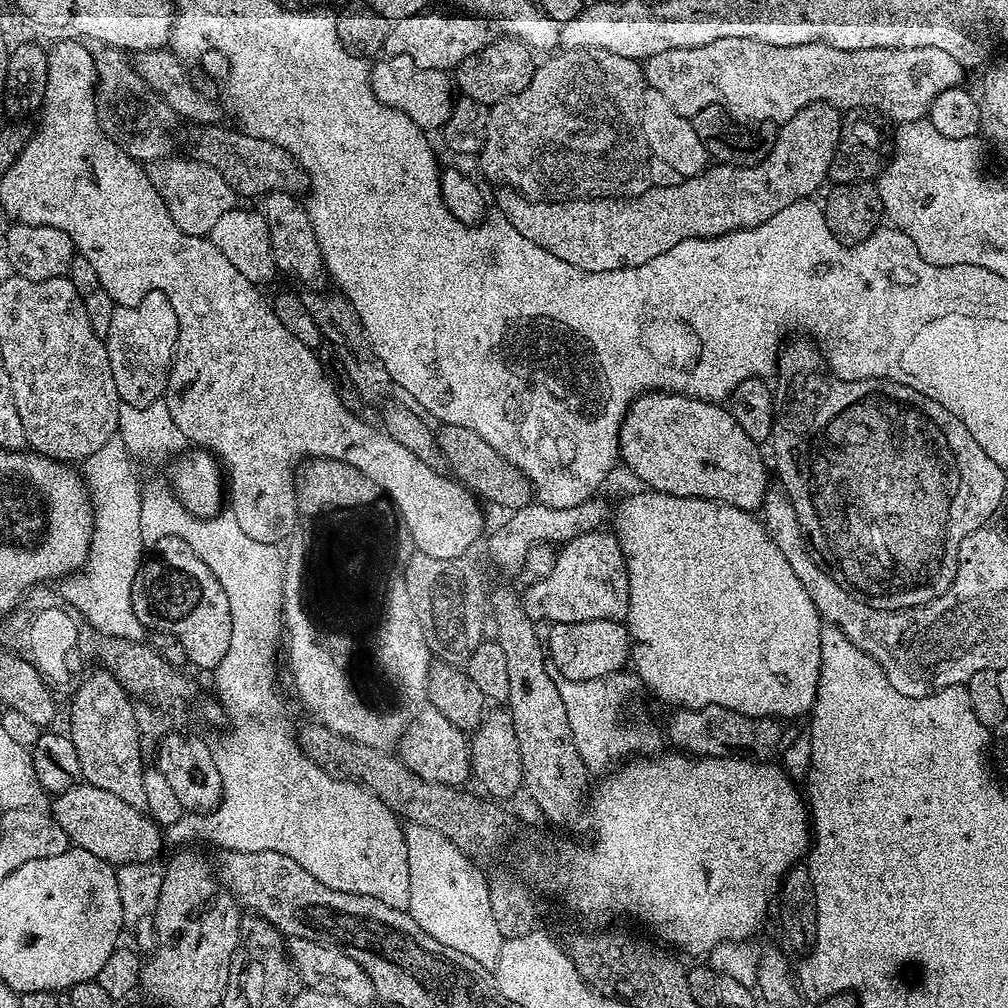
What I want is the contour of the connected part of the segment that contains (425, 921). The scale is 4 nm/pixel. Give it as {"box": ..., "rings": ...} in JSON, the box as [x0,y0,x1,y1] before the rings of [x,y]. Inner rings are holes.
{"box":[404,823,505,970],"rings":[[[405,823],[404,837],[406,838],[406,858],[410,858],[410,902],[406,909],[408,915],[414,918],[414,922],[418,922],[418,926],[422,926],[422,930],[426,930],[426,934],[430,934],[430,938],[434,938],[434,942],[442,942],[442,946],[450,946],[450,950],[458,950],[462,954],[467,954],[468,957],[474,958],[474,962],[478,962],[478,966],[489,970],[495,968],[505,938],[498,932],[497,923],[494,922],[494,906],[490,902],[490,880],[480,873],[483,872],[481,865],[471,860],[462,850],[458,850],[458,846],[450,842],[450,838],[438,834],[438,830],[430,830],[430,826]]]}

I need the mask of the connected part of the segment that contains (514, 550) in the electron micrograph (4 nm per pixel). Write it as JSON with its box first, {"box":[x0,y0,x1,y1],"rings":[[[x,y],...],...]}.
{"box":[487,498,610,576],"rings":[[[593,498],[582,502],[578,506],[566,506],[565,508],[551,508],[539,502],[533,502],[515,509],[512,516],[501,528],[496,528],[487,537],[488,556],[492,559],[492,564],[500,572],[505,572],[508,576],[521,575],[524,572],[526,554],[530,551],[530,546],[535,544],[551,544],[553,546],[563,546],[578,538],[582,534],[601,531],[604,524],[609,523],[610,508],[601,498]]]}

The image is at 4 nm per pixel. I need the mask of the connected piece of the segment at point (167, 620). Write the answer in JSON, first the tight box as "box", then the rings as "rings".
{"box":[132,537,230,670],"rings":[[[162,537],[155,543],[156,549],[153,550],[152,557],[150,552],[147,558],[141,559],[140,569],[136,571],[132,583],[134,614],[145,629],[153,628],[153,633],[165,632],[178,638],[178,642],[182,642],[191,667],[214,670],[222,662],[222,658],[226,658],[226,650],[230,650],[230,602],[227,601],[226,590],[219,584],[218,578],[211,573],[206,562],[198,558],[182,538]]]}

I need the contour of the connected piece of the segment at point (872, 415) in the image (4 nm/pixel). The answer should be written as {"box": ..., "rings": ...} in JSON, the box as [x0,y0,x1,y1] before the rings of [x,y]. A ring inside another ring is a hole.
{"box":[772,343,1005,612],"rings":[[[785,343],[778,361],[778,371],[774,376],[774,399],[776,413],[772,419],[772,456],[776,459],[774,476],[780,479],[779,487],[785,496],[790,498],[794,510],[798,514],[798,522],[804,529],[808,547],[816,558],[816,563],[824,568],[854,598],[858,598],[866,606],[878,610],[898,612],[902,608],[917,608],[936,600],[954,582],[955,570],[958,566],[958,550],[960,541],[965,540],[969,532],[985,527],[988,520],[1000,508],[1004,500],[1005,469],[998,466],[968,435],[968,431],[946,410],[946,406],[938,406],[934,398],[926,398],[926,394],[918,394],[910,386],[902,386],[893,380],[840,380],[835,374],[811,372],[818,360],[815,347],[799,348],[796,344]]]}

